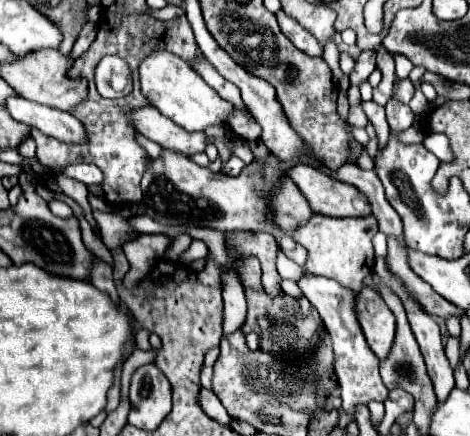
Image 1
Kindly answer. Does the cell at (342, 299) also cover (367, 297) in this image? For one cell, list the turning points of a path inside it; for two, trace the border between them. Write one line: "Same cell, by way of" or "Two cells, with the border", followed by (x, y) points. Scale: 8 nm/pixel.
Two cells, with the border (355, 293), (354, 310), (357, 321), (363, 330), (367, 345), (373, 351), (374, 356), (377, 356), (380, 360)

